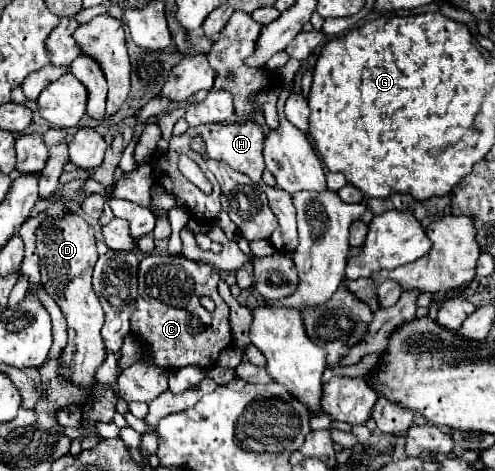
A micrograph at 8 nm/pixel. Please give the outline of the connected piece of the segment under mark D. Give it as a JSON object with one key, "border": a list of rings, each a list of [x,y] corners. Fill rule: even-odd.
{"border":[[[64,210],[64,214],[46,216],[40,222],[40,226],[36,228],[36,240],[42,286],[46,294],[60,306],[62,314],[68,320],[68,344],[60,356],[60,374],[78,386],[90,386],[94,382],[94,370],[102,364],[106,354],[106,348],[100,338],[104,310],[92,288],[92,266],[98,258],[94,230],[78,214]]]}

